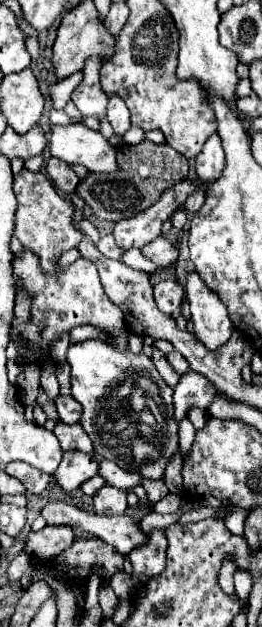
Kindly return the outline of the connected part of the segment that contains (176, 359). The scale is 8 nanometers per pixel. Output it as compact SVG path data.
M177 351L169 353L169 355L167 355L167 361L171 363L171 367L173 367L179 375L185 375L185 373L189 371L189 363L187 363L185 357L183 357L181 353L177 353Z

